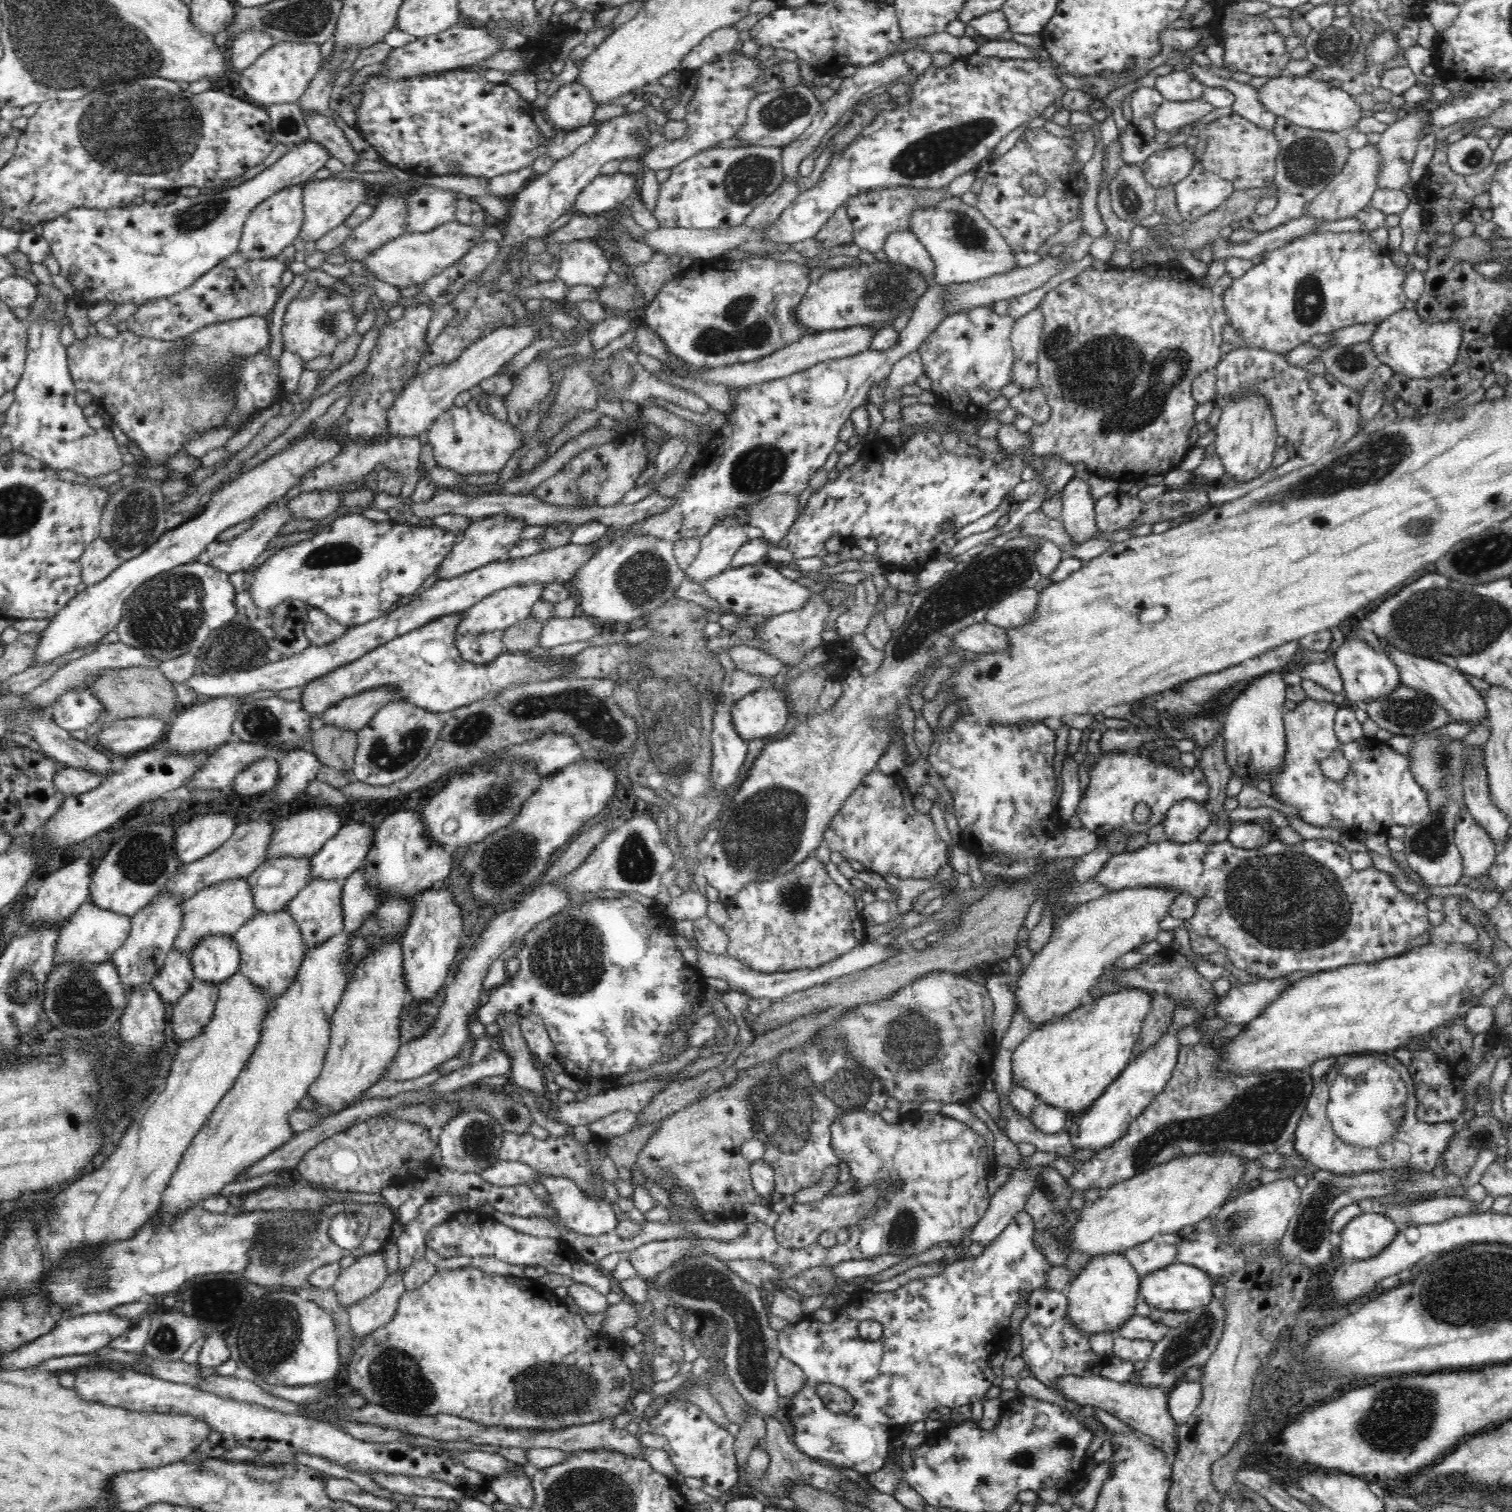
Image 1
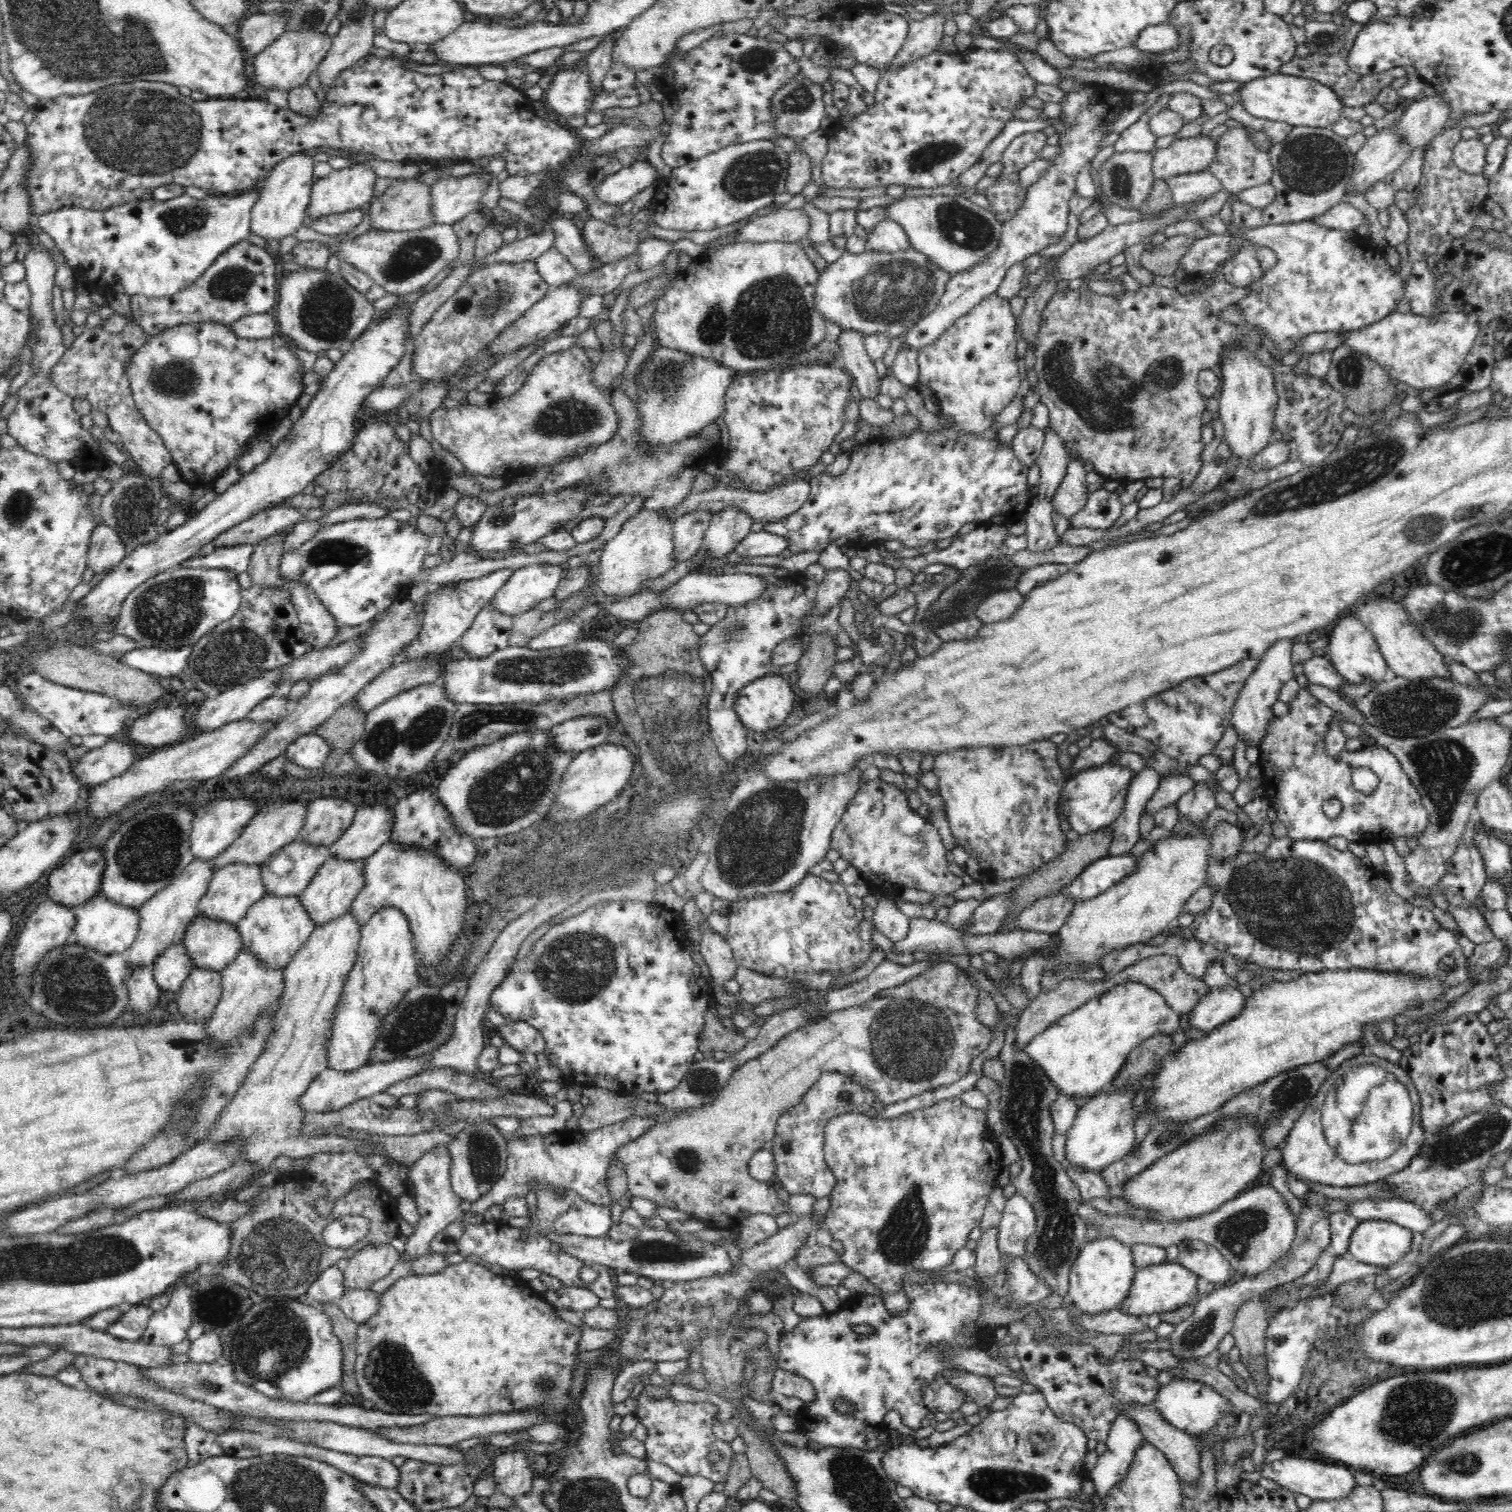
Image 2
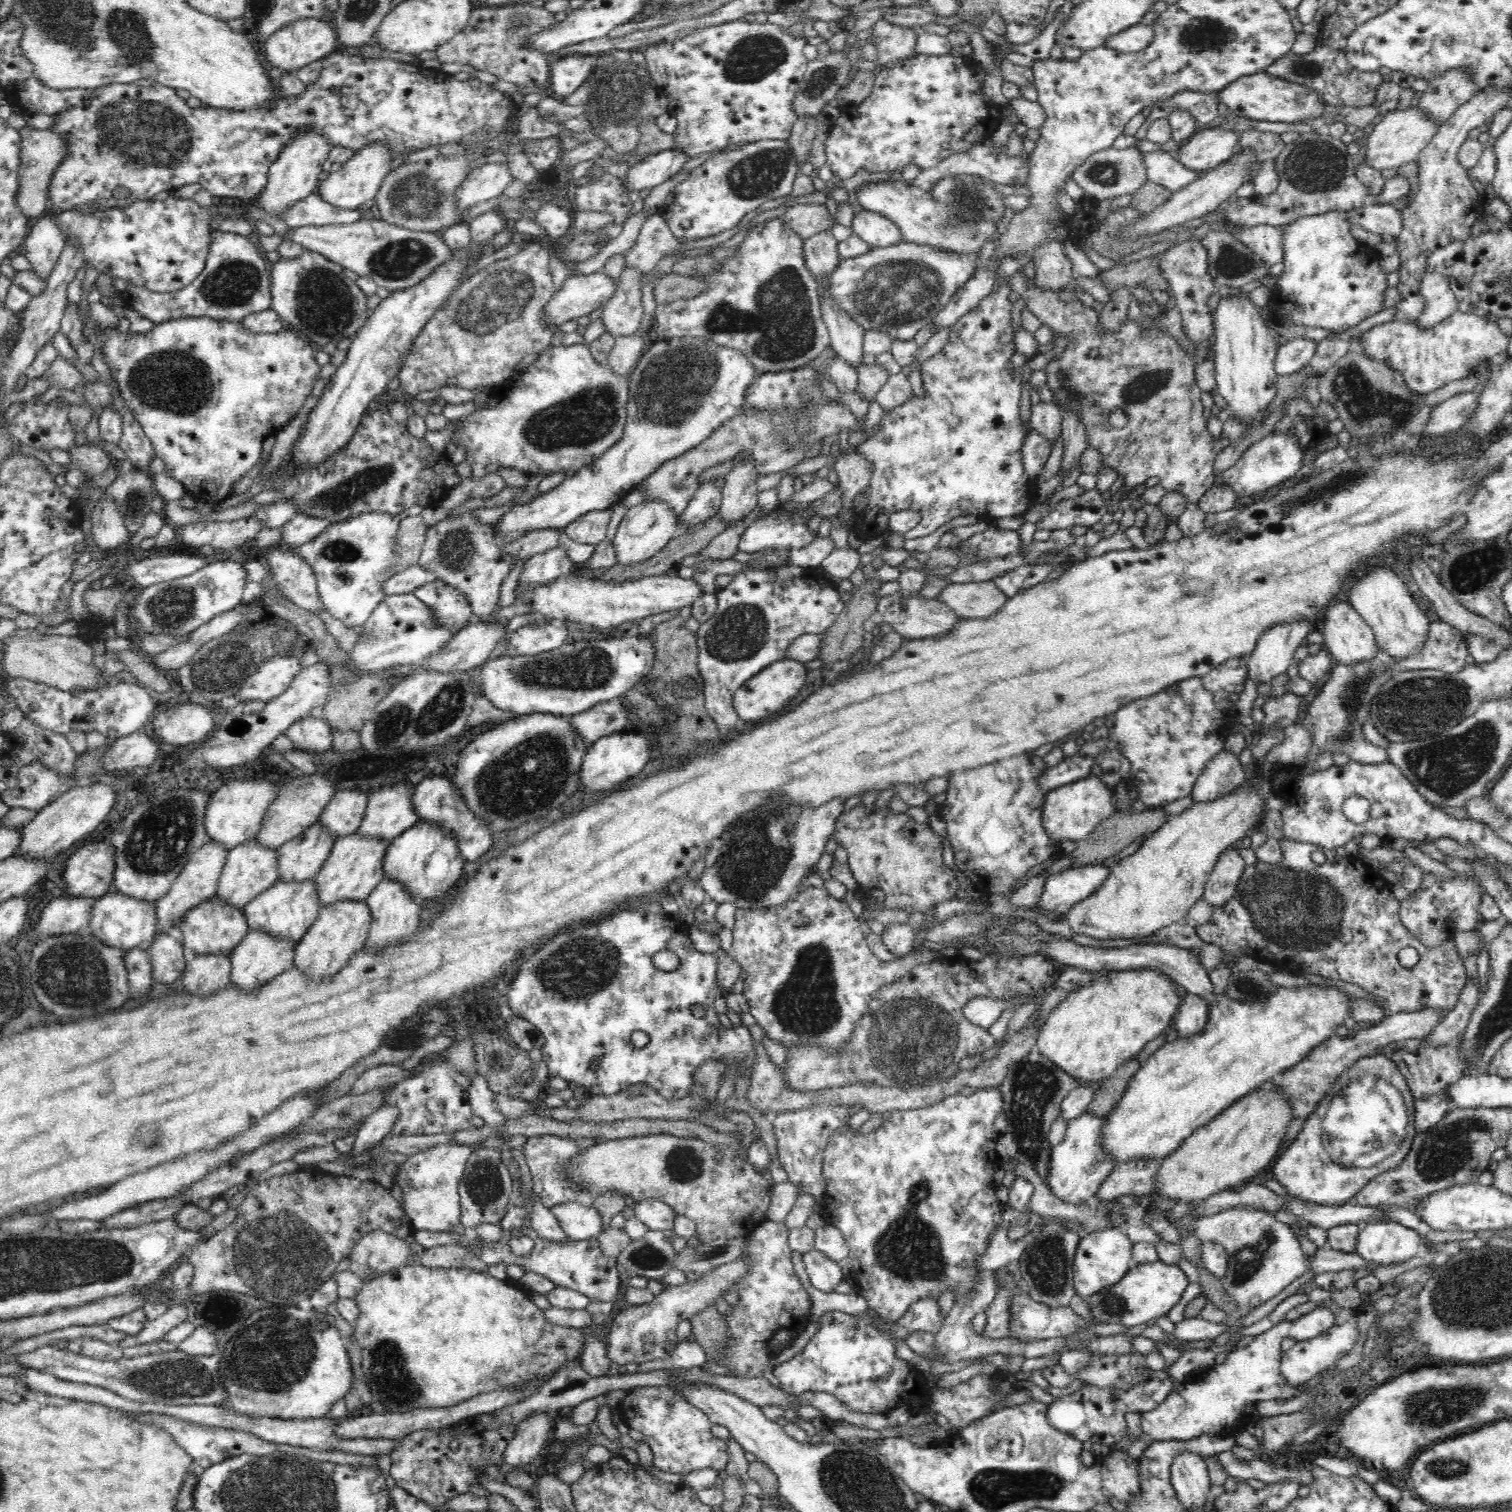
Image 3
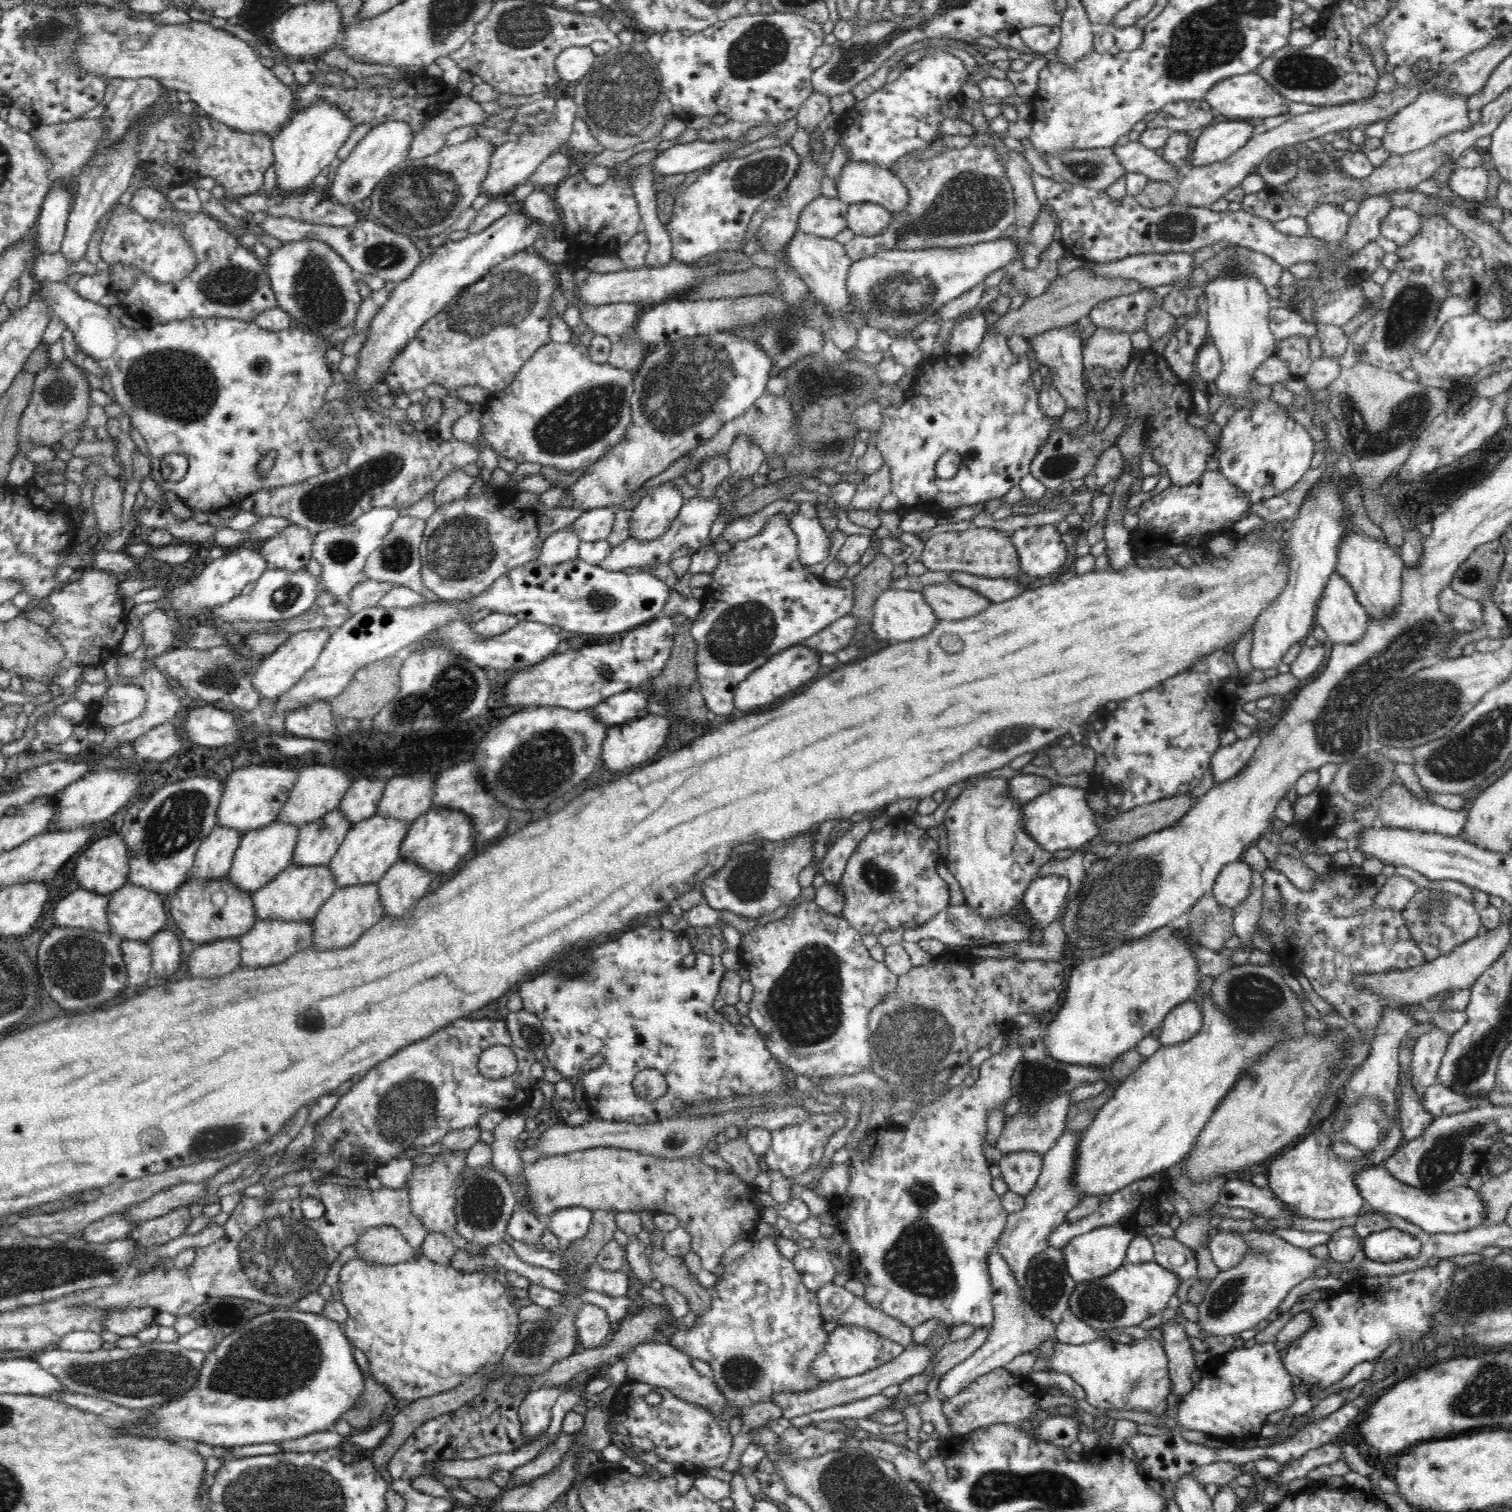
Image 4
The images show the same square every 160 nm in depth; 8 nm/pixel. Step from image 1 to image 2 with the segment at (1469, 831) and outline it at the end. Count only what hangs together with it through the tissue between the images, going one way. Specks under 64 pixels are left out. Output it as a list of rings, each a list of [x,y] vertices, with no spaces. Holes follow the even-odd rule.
[[[1474,844],[1469,847],[1459,846],[1450,857],[1445,875],[1439,880],[1449,906],[1470,908],[1481,894],[1487,880],[1484,863],[1479,848]]]

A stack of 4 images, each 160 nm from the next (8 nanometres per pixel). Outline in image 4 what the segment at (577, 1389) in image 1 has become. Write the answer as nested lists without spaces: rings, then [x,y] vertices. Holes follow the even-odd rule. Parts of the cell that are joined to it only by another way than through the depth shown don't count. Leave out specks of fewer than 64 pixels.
[[[420,1253],[417,1258],[393,1265],[370,1263],[356,1256],[342,1265],[337,1281],[340,1300],[349,1314],[343,1329],[353,1348],[360,1348],[368,1356],[374,1379],[386,1385],[392,1397],[411,1403],[450,1390],[484,1365],[502,1360],[522,1323],[517,1317],[518,1307],[510,1302],[503,1282],[481,1270],[461,1272]]]

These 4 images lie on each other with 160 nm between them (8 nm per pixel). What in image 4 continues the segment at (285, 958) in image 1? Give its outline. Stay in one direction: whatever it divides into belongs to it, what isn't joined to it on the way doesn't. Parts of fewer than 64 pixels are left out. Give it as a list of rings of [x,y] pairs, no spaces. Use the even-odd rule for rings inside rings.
[[[290,863],[286,870],[279,872],[268,884],[252,894],[256,918],[312,921],[319,908],[332,896],[337,888],[336,877],[334,877],[330,865],[304,866]]]

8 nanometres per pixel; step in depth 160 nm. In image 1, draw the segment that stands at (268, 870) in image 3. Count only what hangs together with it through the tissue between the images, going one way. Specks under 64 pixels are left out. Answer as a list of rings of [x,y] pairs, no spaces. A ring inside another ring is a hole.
[[[230,879],[211,884],[199,890],[182,904],[182,930],[174,942],[174,950],[190,954],[198,940],[210,934],[234,936],[238,929],[246,924],[255,913],[254,895],[248,879]]]

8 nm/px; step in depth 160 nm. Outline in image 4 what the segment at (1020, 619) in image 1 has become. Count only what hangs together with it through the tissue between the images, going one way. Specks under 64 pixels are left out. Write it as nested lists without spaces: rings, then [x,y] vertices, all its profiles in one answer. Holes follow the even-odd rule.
[[[952,581],[948,584],[927,584],[920,591],[939,620],[965,619],[986,610],[992,604],[982,594]]]

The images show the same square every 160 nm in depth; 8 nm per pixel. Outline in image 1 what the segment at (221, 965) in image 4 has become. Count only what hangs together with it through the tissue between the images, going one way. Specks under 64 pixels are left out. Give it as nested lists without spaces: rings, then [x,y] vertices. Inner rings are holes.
[[[195,978],[190,990],[173,1004],[173,1032],[180,1041],[190,1040],[202,1032],[212,1020],[218,1000],[218,985]]]

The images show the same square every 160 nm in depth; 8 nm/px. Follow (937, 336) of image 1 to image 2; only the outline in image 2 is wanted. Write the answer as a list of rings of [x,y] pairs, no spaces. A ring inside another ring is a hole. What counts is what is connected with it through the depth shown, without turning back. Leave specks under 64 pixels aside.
[[[996,293],[986,296],[986,299],[982,300],[978,306],[975,306],[970,312],[964,314],[962,318],[958,318],[942,336],[938,337],[938,340],[919,350],[917,358],[919,364],[919,382],[928,385],[928,388],[933,391],[941,407],[939,412],[941,415],[937,415],[937,422],[940,425],[938,430],[925,433],[920,426],[911,435],[903,435],[902,438],[879,436],[869,442],[858,443],[854,446],[852,453],[848,454],[850,462],[847,470],[843,474],[827,479],[822,475],[812,477],[810,480],[810,497],[804,501],[802,508],[789,514],[788,518],[784,518],[784,520],[763,524],[763,531],[786,537],[788,539],[788,548],[792,554],[796,554],[804,551],[824,550],[831,540],[836,540],[841,536],[845,536],[848,540],[856,540],[856,542],[860,542],[864,546],[883,543],[886,540],[899,540],[905,545],[904,547],[918,548],[934,540],[939,541],[943,538],[954,538],[959,530],[967,523],[974,522],[978,526],[982,523],[1007,525],[1020,520],[1022,518],[1021,512],[1025,510],[1032,500],[1031,497],[1027,496],[1031,487],[1027,484],[1029,468],[1018,461],[1018,458],[1016,458],[1015,453],[1012,451],[1012,447],[1008,448],[1005,443],[996,439],[998,429],[992,425],[994,424],[994,420],[996,420],[996,416],[1004,410],[1005,406],[1008,406],[1009,402],[1014,400],[1016,392],[1020,390],[1021,378],[1020,372],[1018,371],[1020,368],[1016,363],[1017,318],[1012,314],[1012,311],[1010,299],[1004,299]]]

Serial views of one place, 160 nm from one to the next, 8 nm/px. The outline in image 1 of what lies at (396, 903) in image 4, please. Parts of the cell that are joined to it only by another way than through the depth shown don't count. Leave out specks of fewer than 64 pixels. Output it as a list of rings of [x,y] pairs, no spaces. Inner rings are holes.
[[[394,939],[394,942],[390,942],[390,944],[378,944],[370,954],[366,954],[366,959],[362,959],[358,968],[347,980],[341,1002],[334,1012],[330,1044],[322,1073],[313,1086],[308,1089],[308,1095],[316,1103],[314,1111],[320,1113],[320,1117],[326,1118],[329,1114],[346,1109],[360,1101],[365,1090],[382,1080],[386,1067],[389,1067],[390,1062],[396,1056],[401,1045],[399,1017],[405,1004],[406,995],[408,995],[403,957],[401,939]]]

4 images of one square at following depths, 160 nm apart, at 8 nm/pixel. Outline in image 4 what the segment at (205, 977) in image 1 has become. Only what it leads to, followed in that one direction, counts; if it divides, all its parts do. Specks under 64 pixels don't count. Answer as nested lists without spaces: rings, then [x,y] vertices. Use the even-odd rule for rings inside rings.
[[[230,875],[205,881],[184,881],[171,897],[170,914],[184,936],[195,946],[226,938],[240,938],[249,932],[257,919],[252,894],[230,881]]]

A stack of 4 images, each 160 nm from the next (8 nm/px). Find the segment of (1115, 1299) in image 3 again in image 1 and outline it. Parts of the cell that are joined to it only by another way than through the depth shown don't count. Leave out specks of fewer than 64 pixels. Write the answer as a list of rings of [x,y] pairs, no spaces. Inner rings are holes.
[[[1174,1262],[1140,1278],[1138,1287],[1140,1296],[1151,1309],[1190,1312],[1206,1306],[1212,1300],[1214,1292],[1217,1292],[1218,1282],[1199,1268]]]

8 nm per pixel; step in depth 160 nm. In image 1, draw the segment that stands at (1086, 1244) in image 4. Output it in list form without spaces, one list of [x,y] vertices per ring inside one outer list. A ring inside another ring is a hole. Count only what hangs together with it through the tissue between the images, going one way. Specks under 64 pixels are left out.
[[[1124,1253],[1090,1256],[1082,1272],[1071,1280],[1071,1285],[1066,1290],[1068,1317],[1088,1336],[1097,1332],[1111,1332],[1115,1335],[1115,1330],[1136,1314],[1139,1280],[1138,1273]]]

